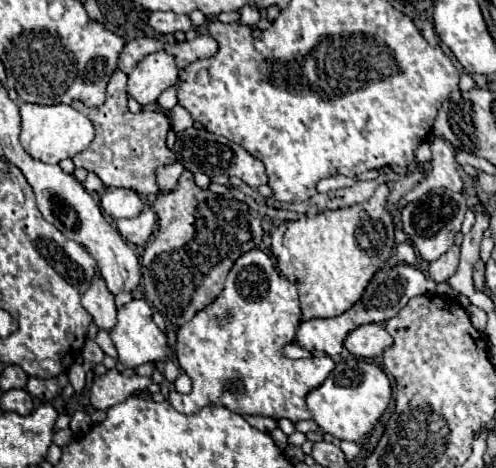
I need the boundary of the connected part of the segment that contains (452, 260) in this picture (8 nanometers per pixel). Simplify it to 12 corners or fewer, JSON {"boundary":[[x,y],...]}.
{"boundary":[[449,248],[429,264],[433,282],[447,282],[457,272],[459,248]]}

